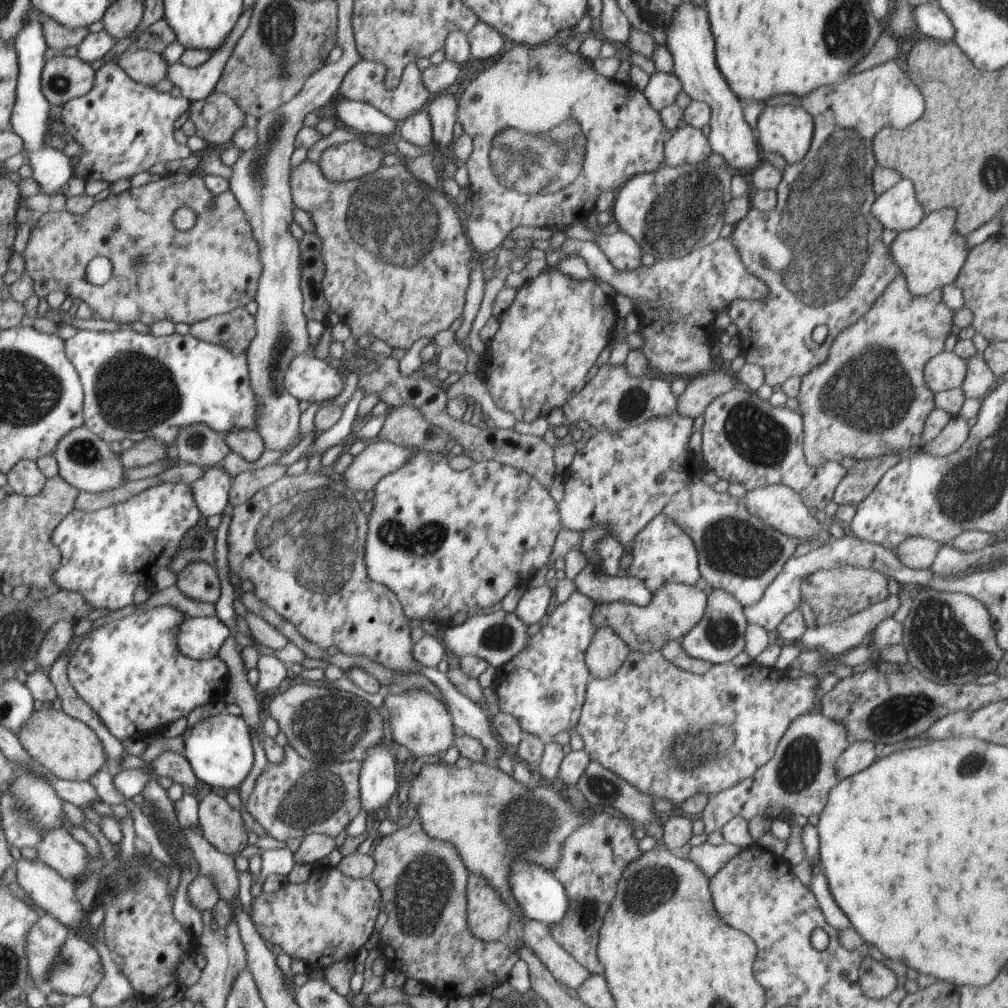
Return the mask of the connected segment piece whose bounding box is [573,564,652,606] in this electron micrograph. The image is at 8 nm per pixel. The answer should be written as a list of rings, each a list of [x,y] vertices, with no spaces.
[[[588,564],[574,578],[580,594],[595,602],[628,601],[637,605],[650,604],[652,592],[645,587],[640,578],[634,576],[607,576],[594,571]]]

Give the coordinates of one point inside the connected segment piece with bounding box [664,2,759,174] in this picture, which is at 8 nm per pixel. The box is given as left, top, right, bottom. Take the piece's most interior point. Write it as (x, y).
(689, 39)

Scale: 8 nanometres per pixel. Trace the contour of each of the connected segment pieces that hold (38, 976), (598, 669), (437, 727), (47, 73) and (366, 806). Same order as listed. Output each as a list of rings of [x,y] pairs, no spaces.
[[[43,912],[42,918],[30,929],[26,937],[26,954],[30,960],[30,972],[34,986],[42,986],[44,993],[48,985],[48,972],[68,940],[69,930],[53,916]]]
[[[612,628],[597,630],[584,656],[584,664],[588,666],[591,680],[610,678],[618,667],[624,664],[628,654],[630,654],[628,644],[622,642],[622,638]]]
[[[408,690],[404,694],[389,694],[383,703],[388,711],[388,726],[393,740],[406,747],[415,759],[450,750],[455,740],[452,718],[447,706],[434,694],[424,690]]]
[[[56,53],[42,68],[41,89],[49,105],[58,108],[88,94],[97,80],[97,71],[81,58]]]
[[[384,743],[372,746],[362,761],[359,776],[360,806],[366,814],[375,816],[377,811],[389,806],[398,788],[396,760],[392,749]]]

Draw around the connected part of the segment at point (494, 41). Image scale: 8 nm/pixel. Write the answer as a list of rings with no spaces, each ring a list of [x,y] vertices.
[[[480,20],[468,32],[467,39],[471,56],[478,60],[486,60],[500,54],[506,44],[502,34],[495,27]]]

